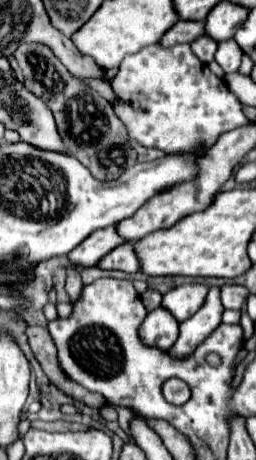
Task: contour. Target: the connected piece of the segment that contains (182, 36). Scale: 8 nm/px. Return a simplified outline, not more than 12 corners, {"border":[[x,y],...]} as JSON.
{"border":[[179,20],[169,28],[161,46],[189,44],[205,34],[203,22]]}

